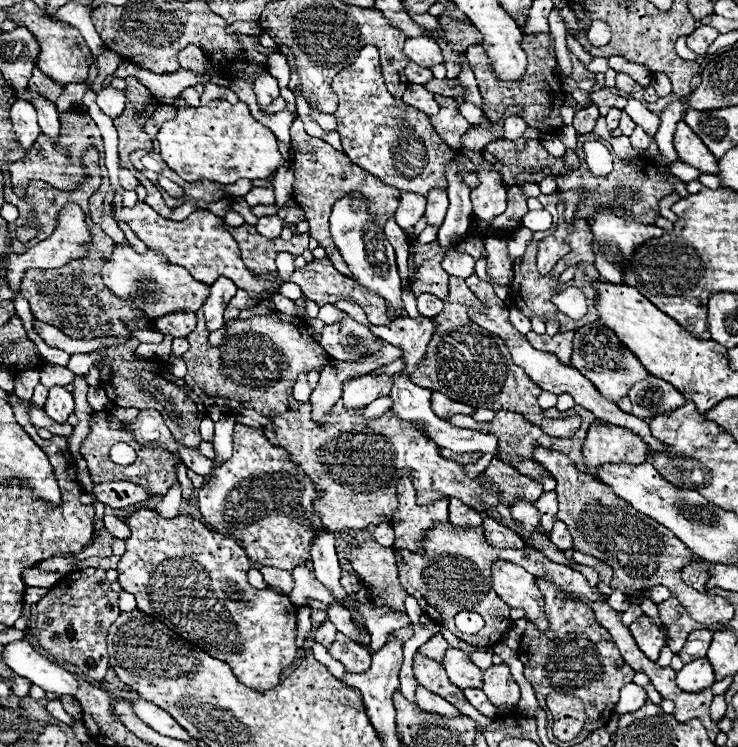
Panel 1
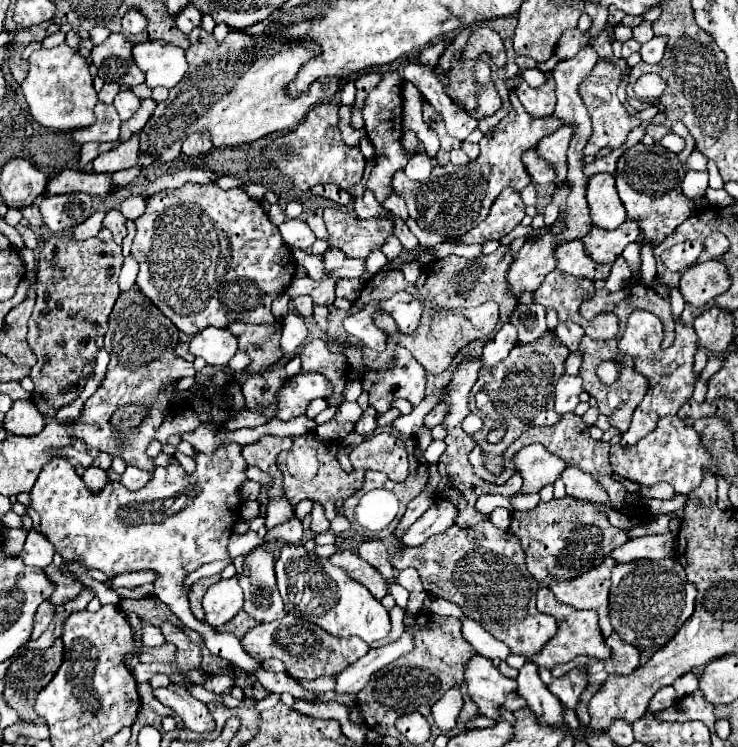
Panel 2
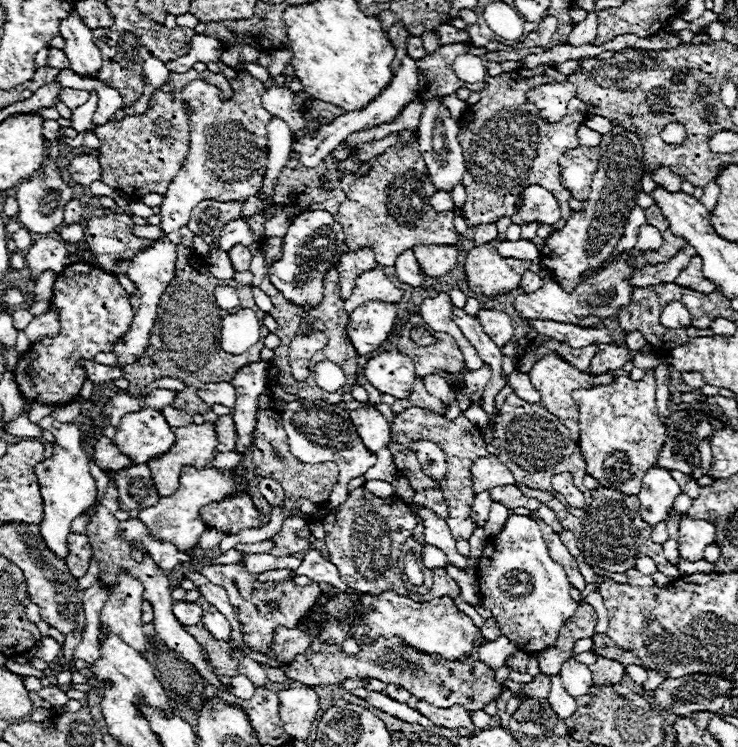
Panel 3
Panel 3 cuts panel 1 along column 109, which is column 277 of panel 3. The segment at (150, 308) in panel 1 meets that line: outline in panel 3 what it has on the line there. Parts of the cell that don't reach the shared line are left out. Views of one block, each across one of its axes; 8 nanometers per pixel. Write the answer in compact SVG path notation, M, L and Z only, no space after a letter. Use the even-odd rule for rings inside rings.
M308 210L296 216L294 224L284 236L284 254L270 266L272 284L292 302L298 304L318 304L322 300L322 278L338 264L340 256L348 250L342 224L334 220L332 214L324 210Z

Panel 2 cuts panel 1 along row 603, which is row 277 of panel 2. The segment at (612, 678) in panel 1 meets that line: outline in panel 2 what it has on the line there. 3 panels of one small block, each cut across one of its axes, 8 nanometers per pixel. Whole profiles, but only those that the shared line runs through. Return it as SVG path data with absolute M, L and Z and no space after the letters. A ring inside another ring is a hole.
M558 270L550 272L540 288L532 294L534 302L554 308L558 312L558 320L581 323L584 318L578 314L580 304L594 294L594 284L588 280L578 280Z

